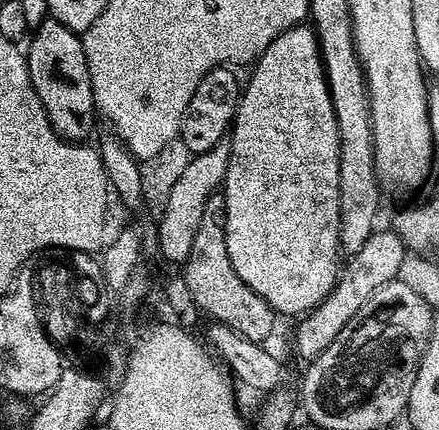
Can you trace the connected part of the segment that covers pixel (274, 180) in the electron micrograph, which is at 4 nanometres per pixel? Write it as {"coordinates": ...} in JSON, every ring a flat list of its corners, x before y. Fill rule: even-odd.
{"coordinates":[[294,24,278,34,256,59,255,65,257,67,249,83,244,83,241,102,237,105,237,114,233,117,227,138,229,163,223,183,223,254,238,276,274,312,301,316,316,309,332,293,343,262,339,220,341,137,337,131,337,117,333,111,333,98,329,95,317,35,308,25]]}

